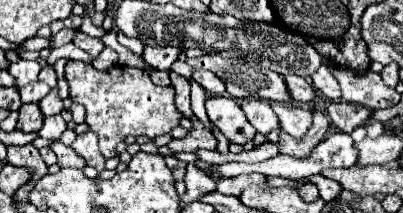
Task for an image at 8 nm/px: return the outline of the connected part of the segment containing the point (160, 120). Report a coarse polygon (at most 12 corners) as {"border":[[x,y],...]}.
{"border":[[69,60],[71,100],[105,158],[179,126],[173,86],[139,68]]}

